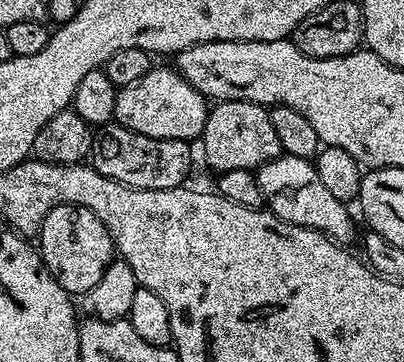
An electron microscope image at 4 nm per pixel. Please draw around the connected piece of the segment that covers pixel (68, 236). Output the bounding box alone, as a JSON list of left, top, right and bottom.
[38,204,114,294]

